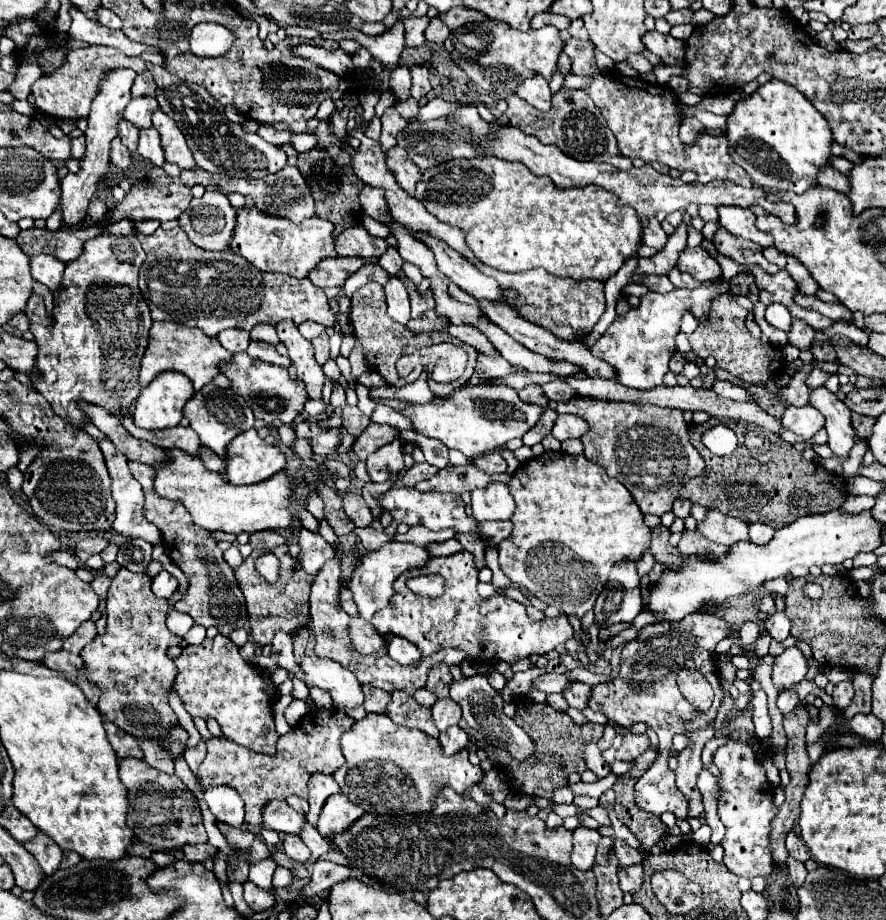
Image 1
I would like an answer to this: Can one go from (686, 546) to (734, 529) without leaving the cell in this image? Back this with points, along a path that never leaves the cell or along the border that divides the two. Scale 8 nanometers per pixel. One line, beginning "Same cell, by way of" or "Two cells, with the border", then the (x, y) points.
Two cells, with the border (697, 531), (703, 534), (703, 536), (705, 536), (705, 538), (708, 538), (711, 542), (716, 542), (717, 544), (722, 544), (730, 547)

